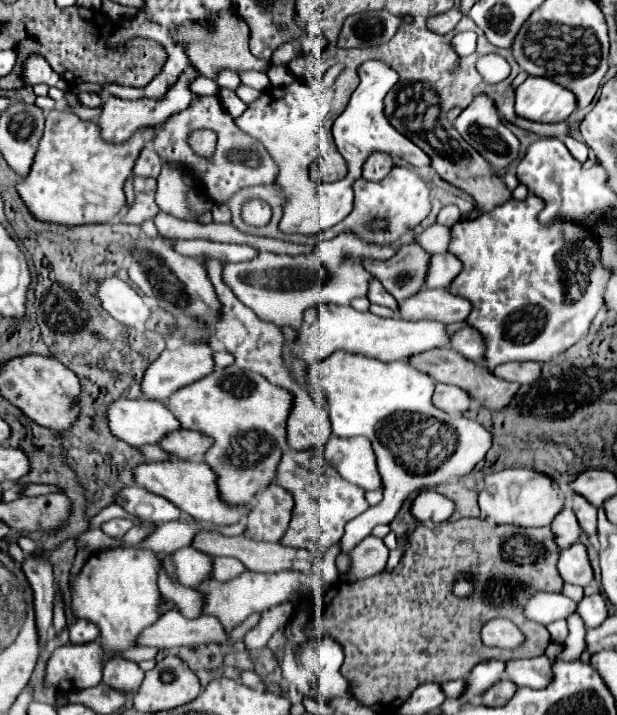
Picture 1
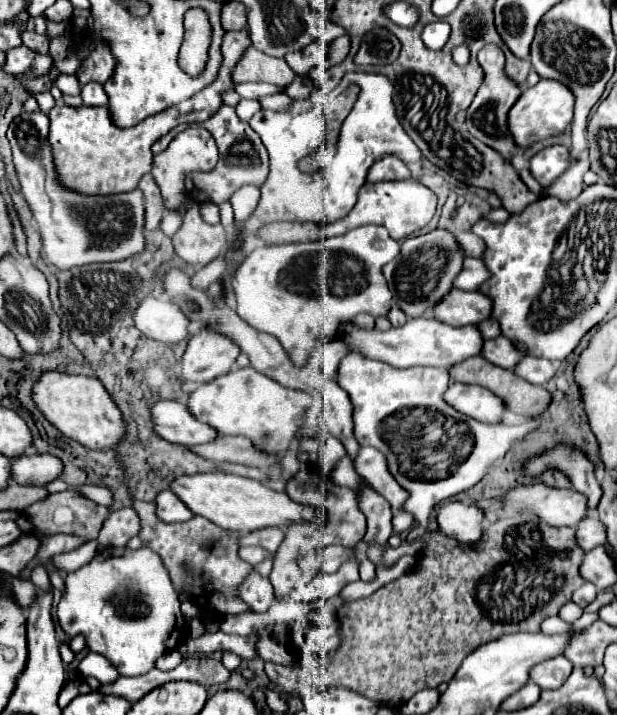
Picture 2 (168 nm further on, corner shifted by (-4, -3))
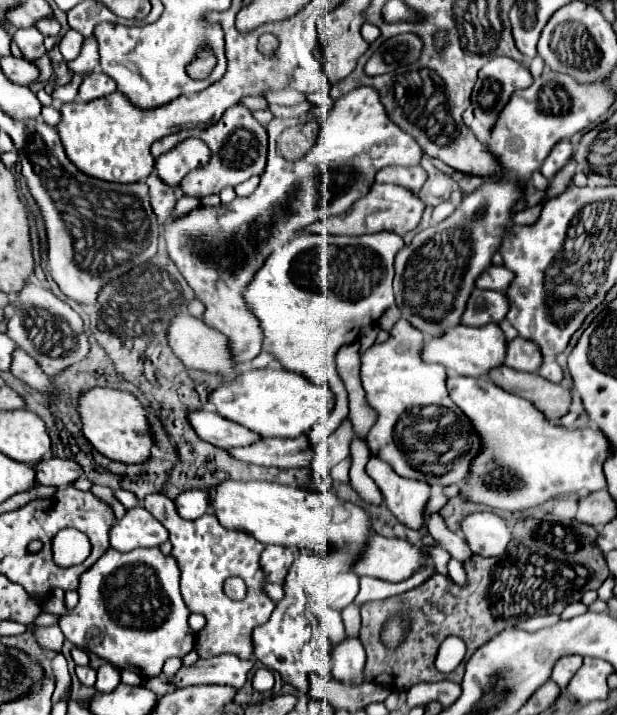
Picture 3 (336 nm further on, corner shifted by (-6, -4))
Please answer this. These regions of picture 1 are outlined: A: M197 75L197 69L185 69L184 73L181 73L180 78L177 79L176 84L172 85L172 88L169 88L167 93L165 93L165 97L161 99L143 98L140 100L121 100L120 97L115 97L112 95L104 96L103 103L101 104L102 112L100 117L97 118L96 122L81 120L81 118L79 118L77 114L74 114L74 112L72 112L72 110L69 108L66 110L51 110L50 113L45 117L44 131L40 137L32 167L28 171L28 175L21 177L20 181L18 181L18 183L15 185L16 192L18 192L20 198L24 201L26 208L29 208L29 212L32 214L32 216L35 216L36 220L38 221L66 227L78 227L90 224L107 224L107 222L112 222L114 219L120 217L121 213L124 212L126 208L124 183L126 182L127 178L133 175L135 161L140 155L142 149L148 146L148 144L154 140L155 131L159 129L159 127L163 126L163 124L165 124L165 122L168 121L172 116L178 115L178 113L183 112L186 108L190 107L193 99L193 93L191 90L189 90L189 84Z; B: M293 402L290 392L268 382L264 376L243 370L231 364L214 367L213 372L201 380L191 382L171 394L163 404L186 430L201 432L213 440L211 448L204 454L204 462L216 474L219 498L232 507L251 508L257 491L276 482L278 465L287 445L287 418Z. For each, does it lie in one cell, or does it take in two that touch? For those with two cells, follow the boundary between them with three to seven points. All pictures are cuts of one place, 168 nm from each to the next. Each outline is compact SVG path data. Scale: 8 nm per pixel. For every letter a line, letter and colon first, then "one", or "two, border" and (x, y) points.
A: two, border (96, 122), (100, 136), (111, 143), (122, 143), (144, 127), (156, 129)
B: one

